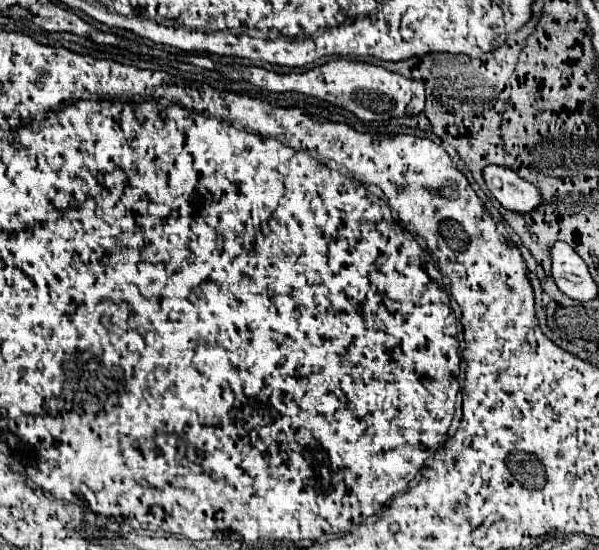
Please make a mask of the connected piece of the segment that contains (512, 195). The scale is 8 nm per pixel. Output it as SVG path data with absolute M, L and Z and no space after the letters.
M488 166L484 170L484 180L494 198L508 210L532 212L542 204L540 188L522 180L516 172L502 166Z

